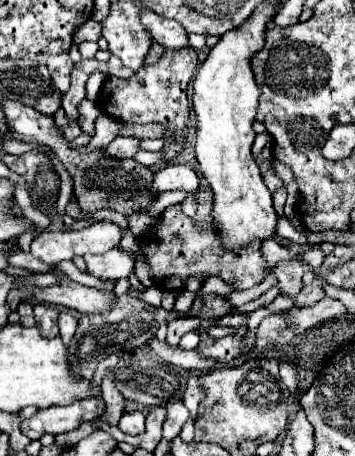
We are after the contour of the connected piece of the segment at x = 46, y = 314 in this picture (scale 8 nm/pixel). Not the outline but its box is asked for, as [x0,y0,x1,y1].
[33,304,59,338]

